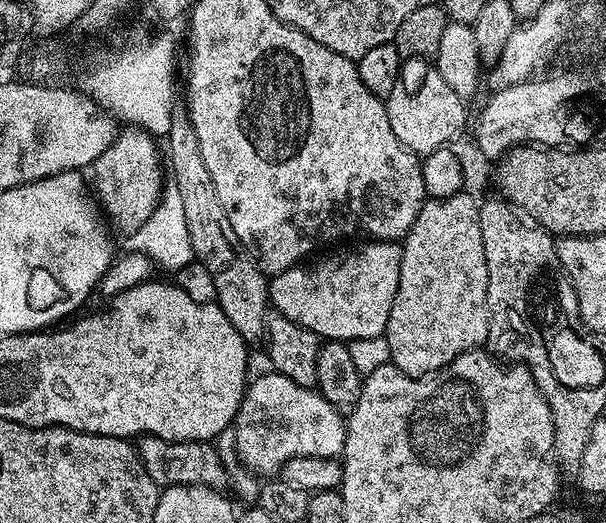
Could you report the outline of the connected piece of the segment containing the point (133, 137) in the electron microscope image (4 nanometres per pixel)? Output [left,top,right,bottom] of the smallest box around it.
[93,127,165,235]

